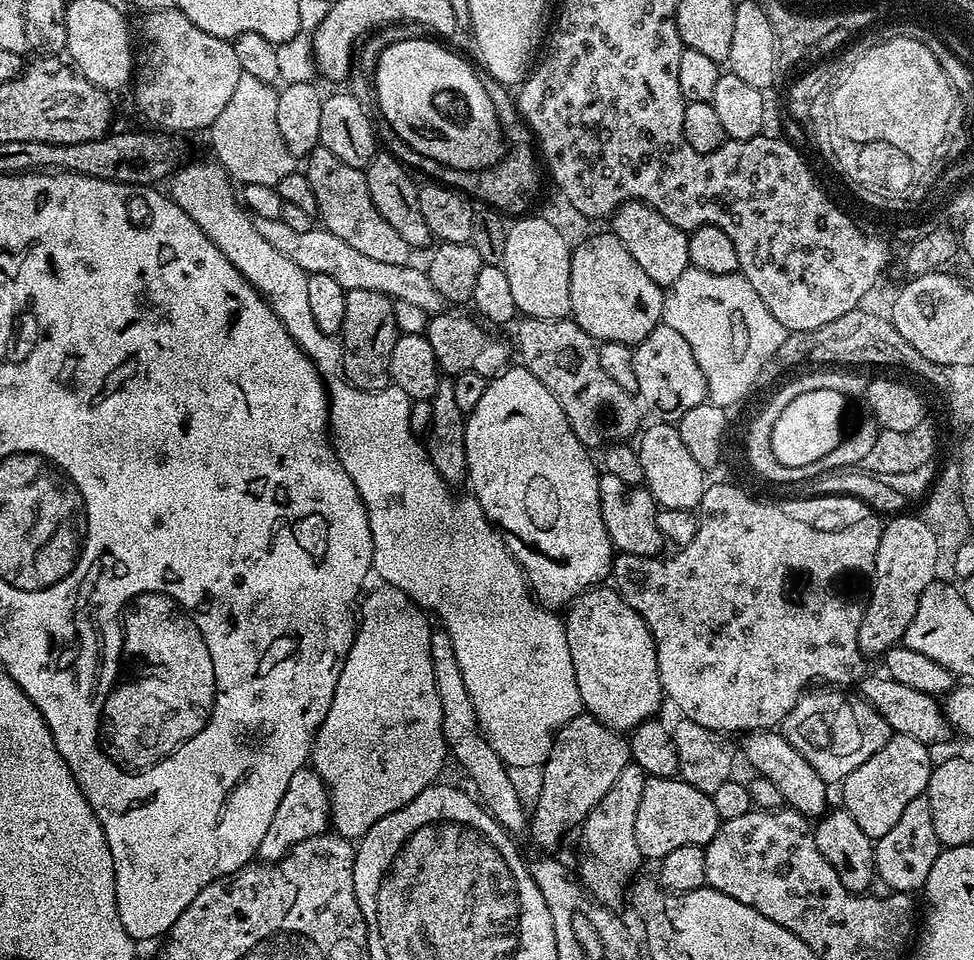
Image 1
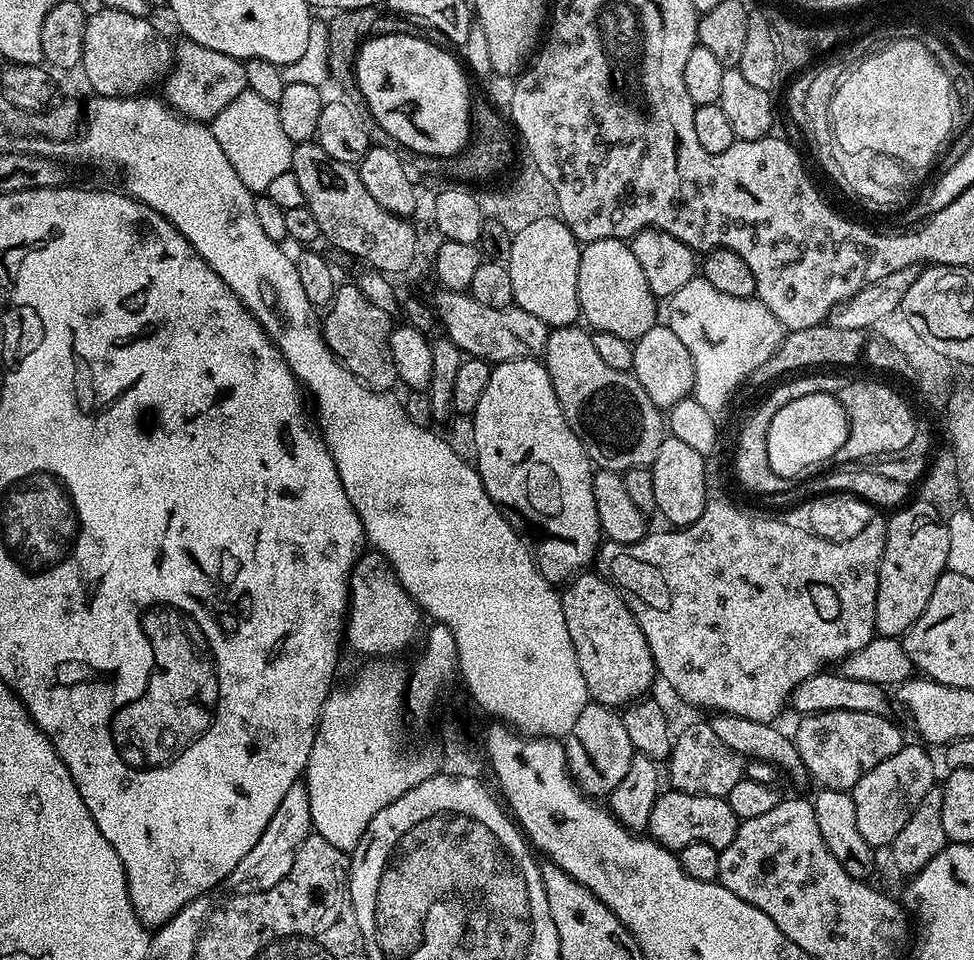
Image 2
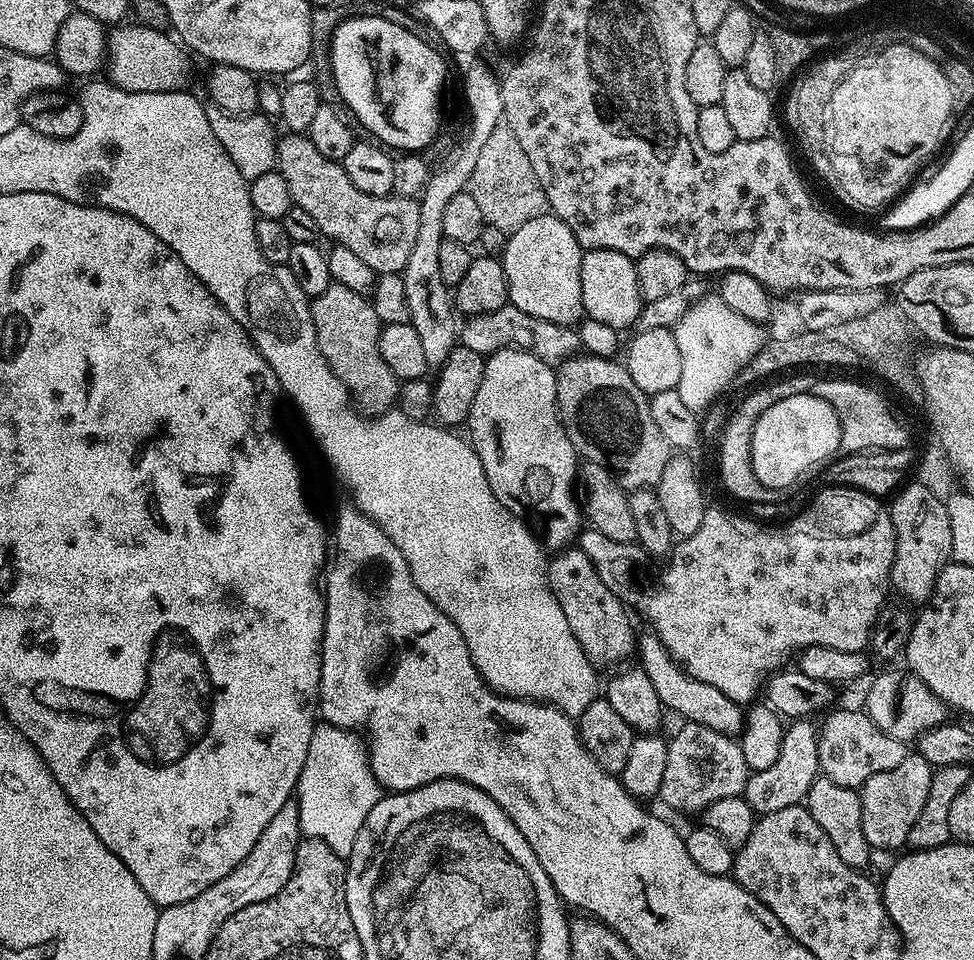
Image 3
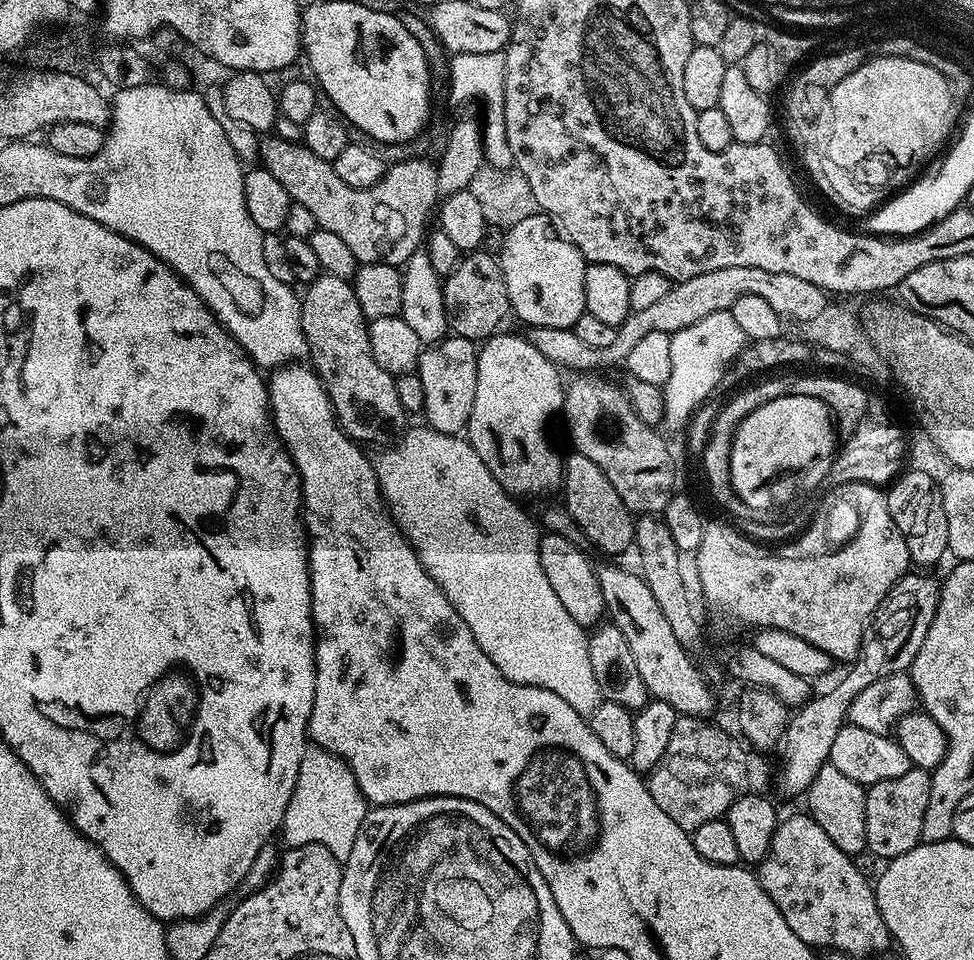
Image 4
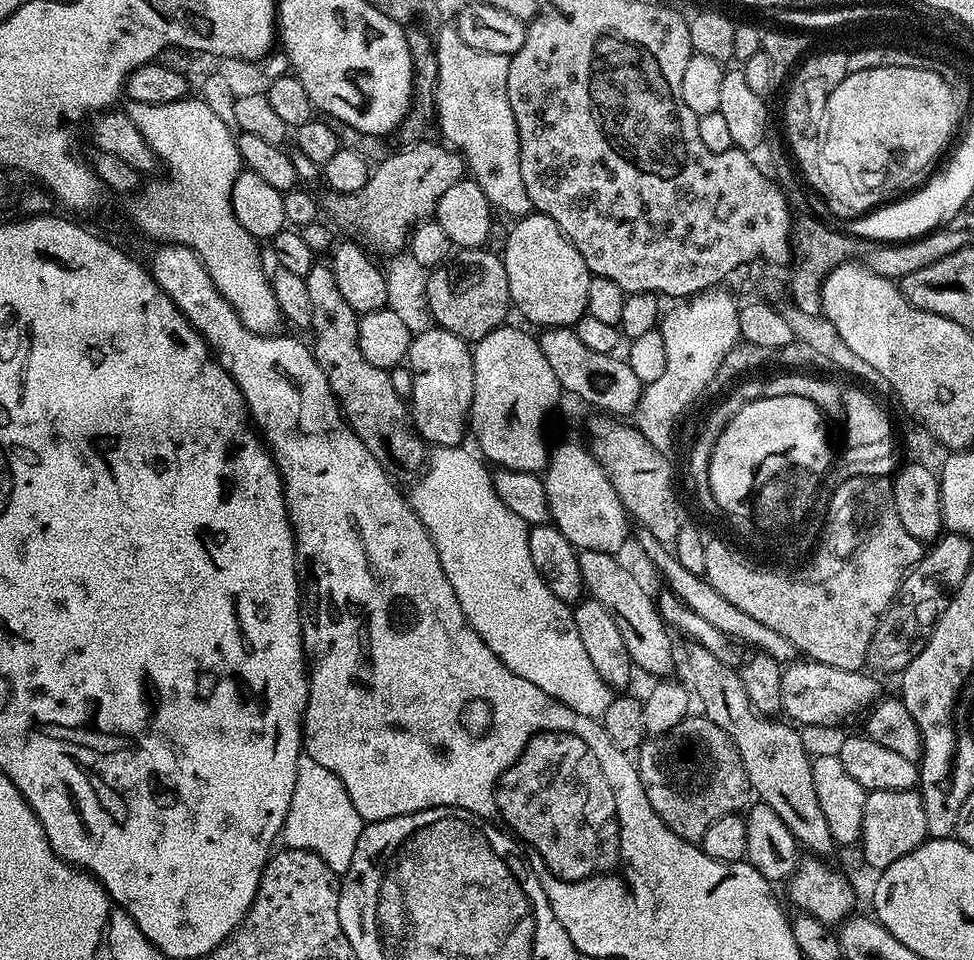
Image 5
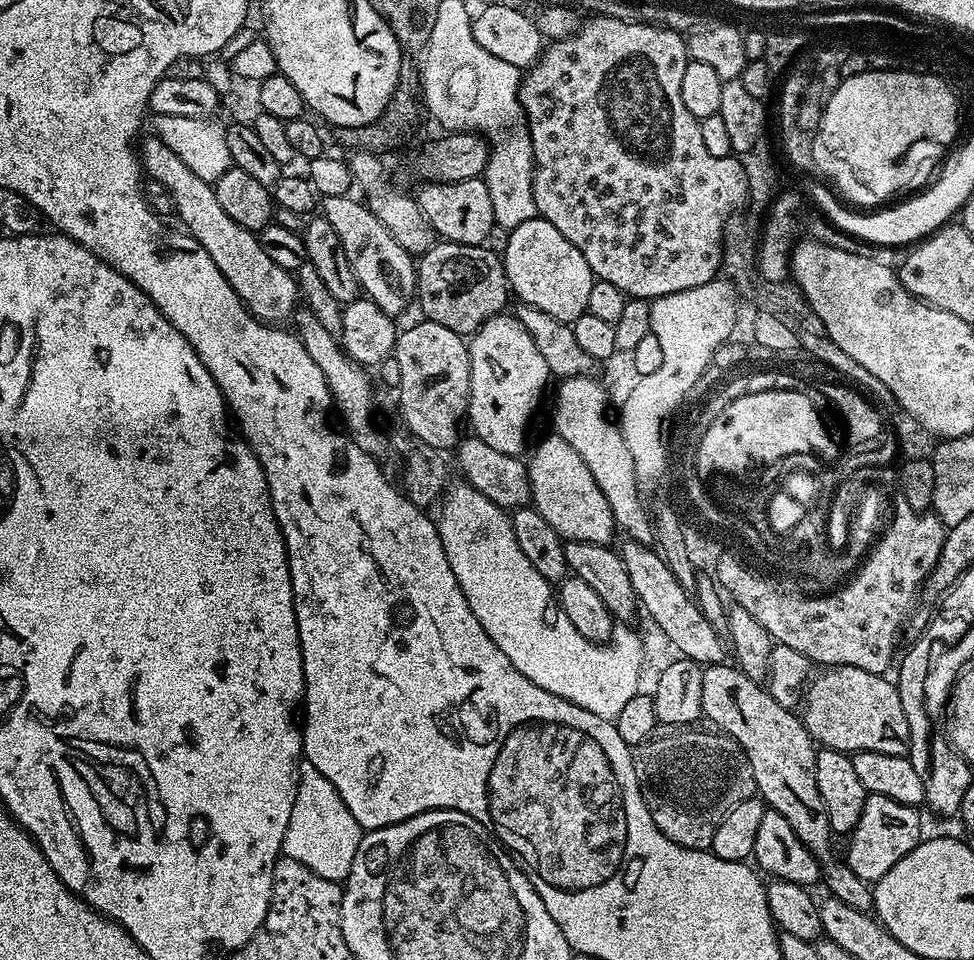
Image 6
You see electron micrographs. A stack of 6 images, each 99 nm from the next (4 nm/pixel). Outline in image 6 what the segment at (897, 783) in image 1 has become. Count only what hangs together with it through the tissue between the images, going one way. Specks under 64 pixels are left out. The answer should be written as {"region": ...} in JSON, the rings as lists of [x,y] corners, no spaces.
{"region":[[[869,795],[866,806],[862,810],[862,818],[858,818],[858,826],[850,834],[852,840],[848,844],[848,856],[846,863],[858,878],[869,882],[875,882],[894,866],[914,846],[920,843],[922,833],[920,833],[920,816],[915,807],[902,802],[894,802],[894,798],[885,796]]]}

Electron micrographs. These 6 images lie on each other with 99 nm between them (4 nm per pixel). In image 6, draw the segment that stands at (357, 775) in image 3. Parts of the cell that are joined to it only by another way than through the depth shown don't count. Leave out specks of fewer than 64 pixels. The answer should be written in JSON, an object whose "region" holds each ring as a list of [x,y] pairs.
{"region":[[[301,759],[300,775],[296,777],[294,810],[290,810],[290,822],[286,822],[286,834],[282,838],[281,853],[294,862],[302,862],[306,870],[314,870],[318,878],[343,882],[350,874],[354,854],[358,846],[362,829],[354,814],[342,802],[342,794],[334,790],[334,785],[323,774],[318,774],[314,766]]]}

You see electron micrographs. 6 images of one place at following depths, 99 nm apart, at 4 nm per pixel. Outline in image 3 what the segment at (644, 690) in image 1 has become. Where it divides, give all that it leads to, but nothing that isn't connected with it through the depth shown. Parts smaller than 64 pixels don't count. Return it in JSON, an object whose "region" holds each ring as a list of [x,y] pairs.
{"region":[[[569,546],[553,556],[556,557],[548,560],[548,585],[554,598],[558,598],[558,606],[562,606],[562,614],[566,614],[570,631],[574,633],[574,638],[578,638],[578,646],[582,646],[586,658],[594,666],[623,665],[627,661],[624,659],[631,652],[633,655],[638,644],[637,633],[632,633],[629,609],[614,595],[610,586],[598,578],[594,562],[582,554],[579,546]]]}

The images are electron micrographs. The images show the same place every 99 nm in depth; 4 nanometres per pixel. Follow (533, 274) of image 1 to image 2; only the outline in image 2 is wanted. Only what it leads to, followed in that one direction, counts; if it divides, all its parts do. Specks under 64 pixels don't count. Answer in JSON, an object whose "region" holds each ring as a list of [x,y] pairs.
{"region":[[[556,216],[538,218],[538,222],[530,222],[526,230],[515,233],[510,246],[510,258],[506,261],[510,274],[510,286],[514,286],[515,307],[526,310],[526,314],[534,314],[534,318],[542,318],[549,329],[566,328],[575,325],[581,319],[578,302],[578,262],[581,245],[576,235]]]}

